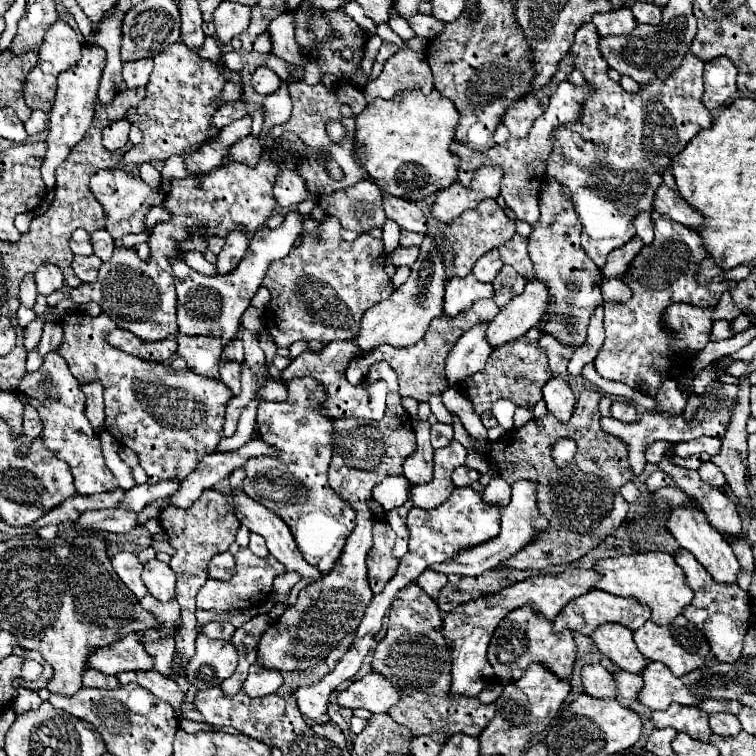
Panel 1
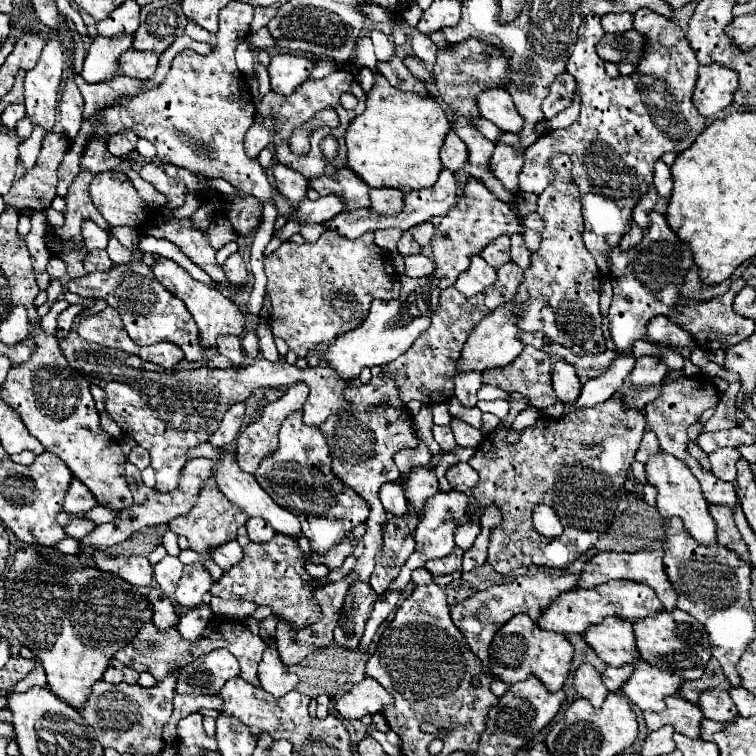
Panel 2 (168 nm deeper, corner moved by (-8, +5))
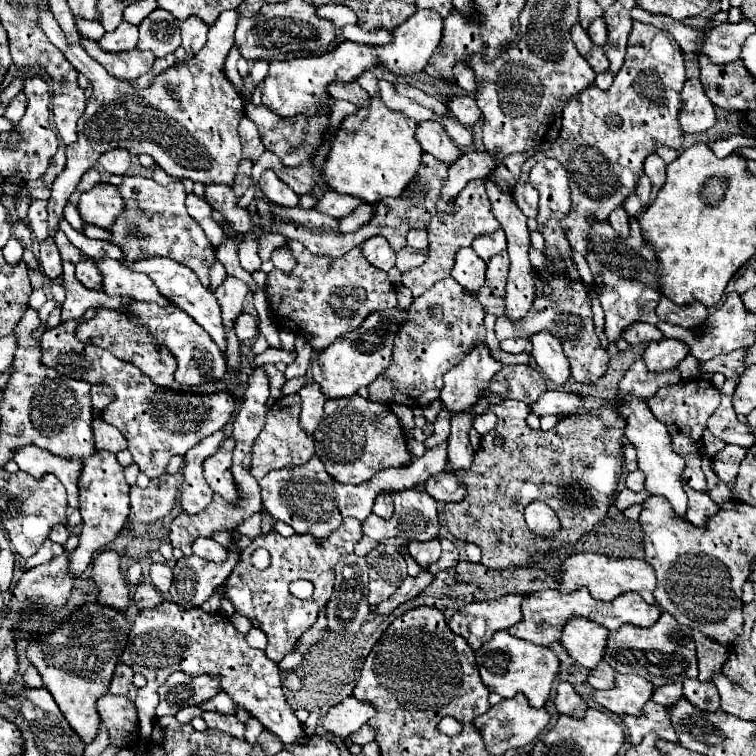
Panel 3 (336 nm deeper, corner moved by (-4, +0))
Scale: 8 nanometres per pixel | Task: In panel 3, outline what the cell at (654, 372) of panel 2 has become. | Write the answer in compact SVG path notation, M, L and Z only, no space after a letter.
M676 339L650 343L642 355L648 371L672 371L688 355L688 347Z

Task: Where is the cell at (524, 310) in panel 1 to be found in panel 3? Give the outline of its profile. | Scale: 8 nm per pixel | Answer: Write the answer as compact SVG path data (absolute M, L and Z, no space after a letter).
M484 341L444 375L444 389L440 393L442 403L450 413L464 411L478 401L480 391L488 387L488 381L504 367L490 355L490 349Z

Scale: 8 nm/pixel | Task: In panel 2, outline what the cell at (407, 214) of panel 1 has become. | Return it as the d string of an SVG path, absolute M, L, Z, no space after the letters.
M394 188L370 190L370 210L380 214L398 214L404 206L404 194Z

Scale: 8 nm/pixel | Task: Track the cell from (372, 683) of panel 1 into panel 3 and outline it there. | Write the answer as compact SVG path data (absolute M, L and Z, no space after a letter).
M348 695L344 701L328 709L326 717L322 719L322 725L344 739L358 731L374 715L376 715L374 703L366 703L356 699L354 695Z

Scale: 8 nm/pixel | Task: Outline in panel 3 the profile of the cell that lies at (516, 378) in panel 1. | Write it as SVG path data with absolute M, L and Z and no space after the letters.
M504 365L492 377L492 383L482 391L480 399L484 399L490 393L496 393L502 399L518 399L526 405L532 405L546 391L546 379L538 369L530 365Z

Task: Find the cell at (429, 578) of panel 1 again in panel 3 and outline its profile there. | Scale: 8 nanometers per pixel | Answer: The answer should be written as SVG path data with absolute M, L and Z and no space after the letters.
M442 539L442 557L434 565L426 567L426 571L432 573L432 575L438 575L440 571L452 569L456 565L458 565L458 549L456 549L456 545L452 541L448 541L448 539Z

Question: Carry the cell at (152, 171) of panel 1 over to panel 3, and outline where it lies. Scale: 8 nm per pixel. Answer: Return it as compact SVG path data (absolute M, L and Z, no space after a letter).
M124 177L120 185L126 211L116 219L112 231L112 241L122 247L124 259L144 259L144 257L170 257L200 277L204 287L210 285L208 267L216 261L216 251L206 239L202 227L188 215L184 199L186 191L180 181L166 187L158 185L154 179L146 177Z

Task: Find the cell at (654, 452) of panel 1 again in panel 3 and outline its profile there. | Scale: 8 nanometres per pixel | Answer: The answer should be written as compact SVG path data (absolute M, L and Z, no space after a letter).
M626 443L624 447L624 465L628 471L636 471L638 463L636 463L636 449L632 447L632 443Z

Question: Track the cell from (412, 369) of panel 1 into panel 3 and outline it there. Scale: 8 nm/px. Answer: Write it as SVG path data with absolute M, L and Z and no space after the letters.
M452 277L442 279L430 291L416 297L414 303L408 307L408 311L412 311L412 323L404 323L404 327L400 329L400 335L396 337L396 343L394 343L392 363L390 363L388 371L382 371L376 377L376 381L372 385L368 385L368 391L370 391L370 399L376 401L376 403L426 407L434 399L440 397L440 391L442 391L442 385L444 385L442 383L444 373L448 369L452 369L454 365L458 365L464 359L464 355L474 347L476 341L484 339L484 335L486 335L484 311L478 303L476 295L464 291L464 287L460 287L460 283L456 283Z

